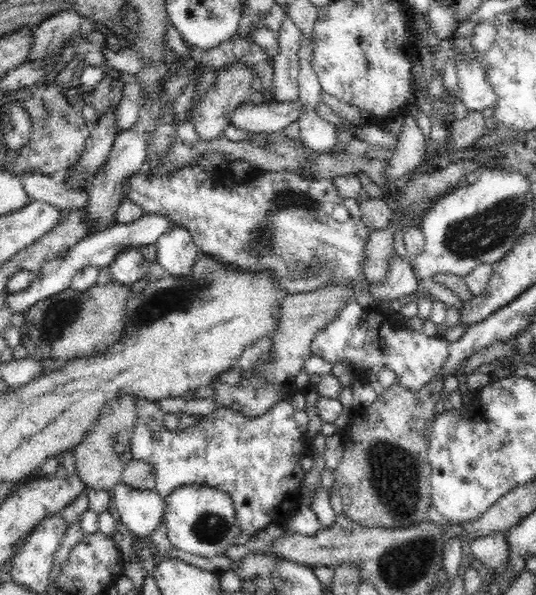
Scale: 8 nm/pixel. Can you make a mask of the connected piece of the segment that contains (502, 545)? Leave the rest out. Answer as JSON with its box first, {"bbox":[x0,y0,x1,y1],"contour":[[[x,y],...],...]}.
{"bbox":[470,532,509,577],"contour":[[[507,532],[480,536],[470,544],[473,557],[482,562],[496,577],[509,565]]]}

